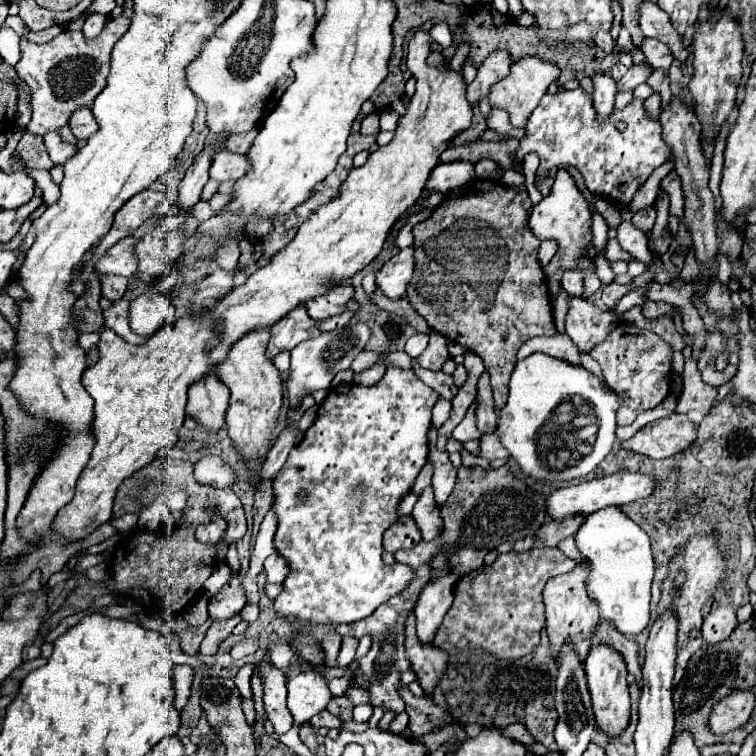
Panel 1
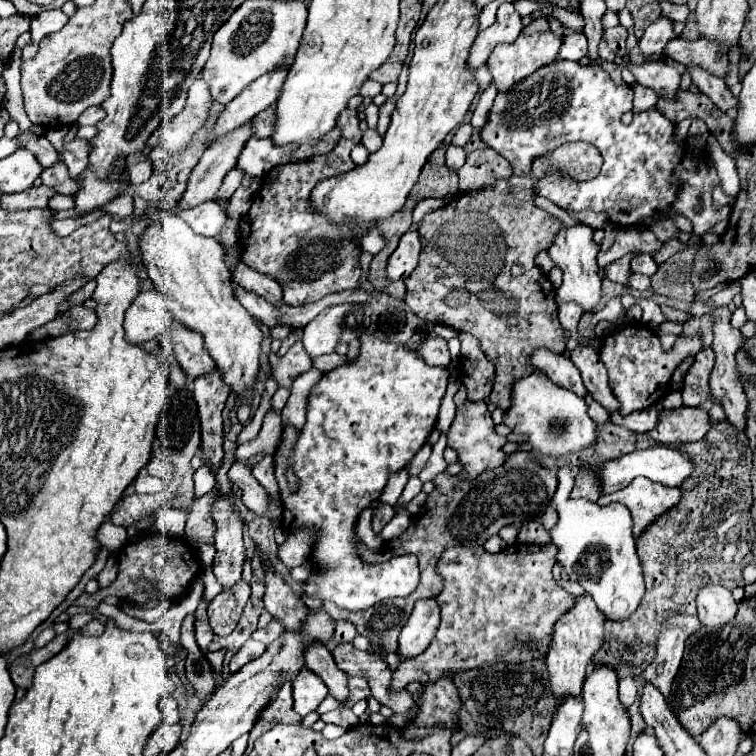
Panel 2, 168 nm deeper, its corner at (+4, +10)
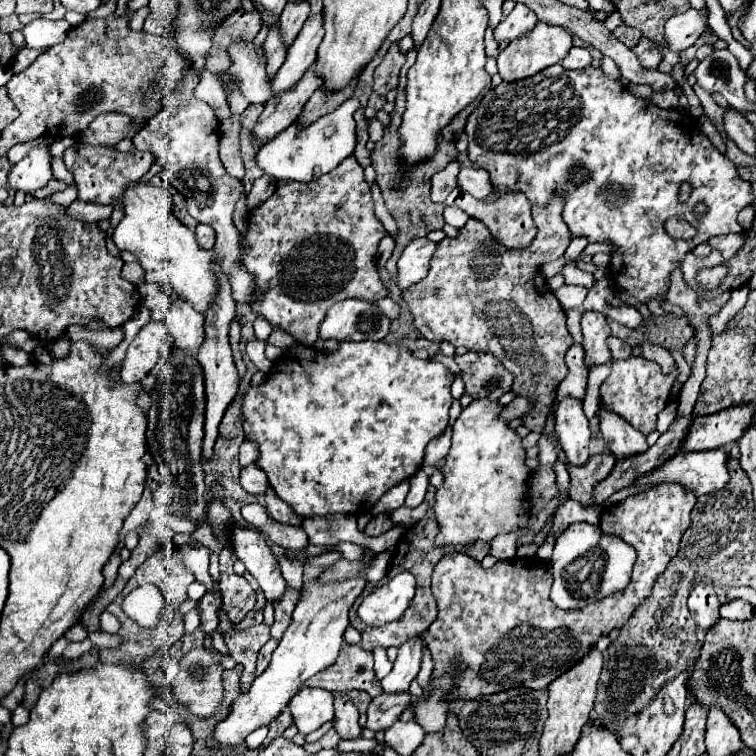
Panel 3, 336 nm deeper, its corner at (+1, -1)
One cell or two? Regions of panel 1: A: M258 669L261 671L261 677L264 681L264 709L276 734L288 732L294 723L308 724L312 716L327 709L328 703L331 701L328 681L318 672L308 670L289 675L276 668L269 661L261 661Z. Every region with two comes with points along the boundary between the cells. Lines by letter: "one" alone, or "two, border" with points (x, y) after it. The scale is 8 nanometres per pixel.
A: two, border (289, 675), (286, 678), (286, 707), (295, 722)

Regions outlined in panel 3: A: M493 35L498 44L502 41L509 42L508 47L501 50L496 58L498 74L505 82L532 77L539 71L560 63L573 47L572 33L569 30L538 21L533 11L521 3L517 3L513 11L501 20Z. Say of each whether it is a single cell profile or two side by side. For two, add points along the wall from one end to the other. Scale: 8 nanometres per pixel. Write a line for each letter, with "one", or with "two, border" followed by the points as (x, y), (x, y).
A: two, border (538, 21), (530, 30), (509, 42)

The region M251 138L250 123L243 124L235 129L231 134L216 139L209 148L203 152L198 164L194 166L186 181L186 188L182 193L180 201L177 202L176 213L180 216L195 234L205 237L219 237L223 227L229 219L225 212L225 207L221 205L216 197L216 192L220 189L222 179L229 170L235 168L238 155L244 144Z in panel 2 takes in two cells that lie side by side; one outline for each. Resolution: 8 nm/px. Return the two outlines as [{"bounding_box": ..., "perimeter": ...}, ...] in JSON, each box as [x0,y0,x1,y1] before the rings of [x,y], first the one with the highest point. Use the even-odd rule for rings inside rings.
[{"bounding_box":[176,123,251,210],"perimeter":[[[247,123],[243,124],[243,126],[239,126],[239,128],[235,129],[231,134],[216,139],[215,142],[203,152],[200,161],[198,161],[198,164],[194,166],[187,177],[186,188],[182,193],[180,201],[177,202],[176,209],[187,210],[194,208],[194,206],[197,206],[197,204],[200,204],[201,202],[218,199],[218,197],[216,197],[216,192],[220,189],[222,179],[229,170],[235,168],[238,155],[240,155],[240,151],[242,151],[244,144],[246,144],[250,138],[251,126],[250,123]]]},{"bounding_box":[176,200,229,237],"perimeter":[[[207,200],[187,210],[176,209],[195,234],[205,237],[219,237],[229,219],[220,200]]]}]

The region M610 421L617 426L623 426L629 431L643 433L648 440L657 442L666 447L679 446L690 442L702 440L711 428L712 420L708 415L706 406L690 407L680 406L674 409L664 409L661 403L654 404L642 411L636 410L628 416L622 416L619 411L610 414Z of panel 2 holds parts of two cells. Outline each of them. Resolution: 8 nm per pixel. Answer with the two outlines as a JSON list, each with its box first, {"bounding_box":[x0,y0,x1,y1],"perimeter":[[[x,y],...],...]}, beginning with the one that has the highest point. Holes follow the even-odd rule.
[{"bounding_box":[610,402,664,434],"perimeter":[[[659,402],[642,411],[636,410],[636,412],[632,412],[632,414],[624,417],[619,411],[613,411],[610,414],[610,421],[617,426],[625,427],[629,431],[644,434],[648,432],[648,430],[656,427],[658,418],[660,418],[660,412],[662,412],[663,409],[664,407]]]},{"bounding_box":[644,406,712,447],"perimeter":[[[680,406],[663,409],[658,424],[644,433],[648,440],[666,447],[679,446],[702,440],[711,428],[712,420],[706,406]]]}]

